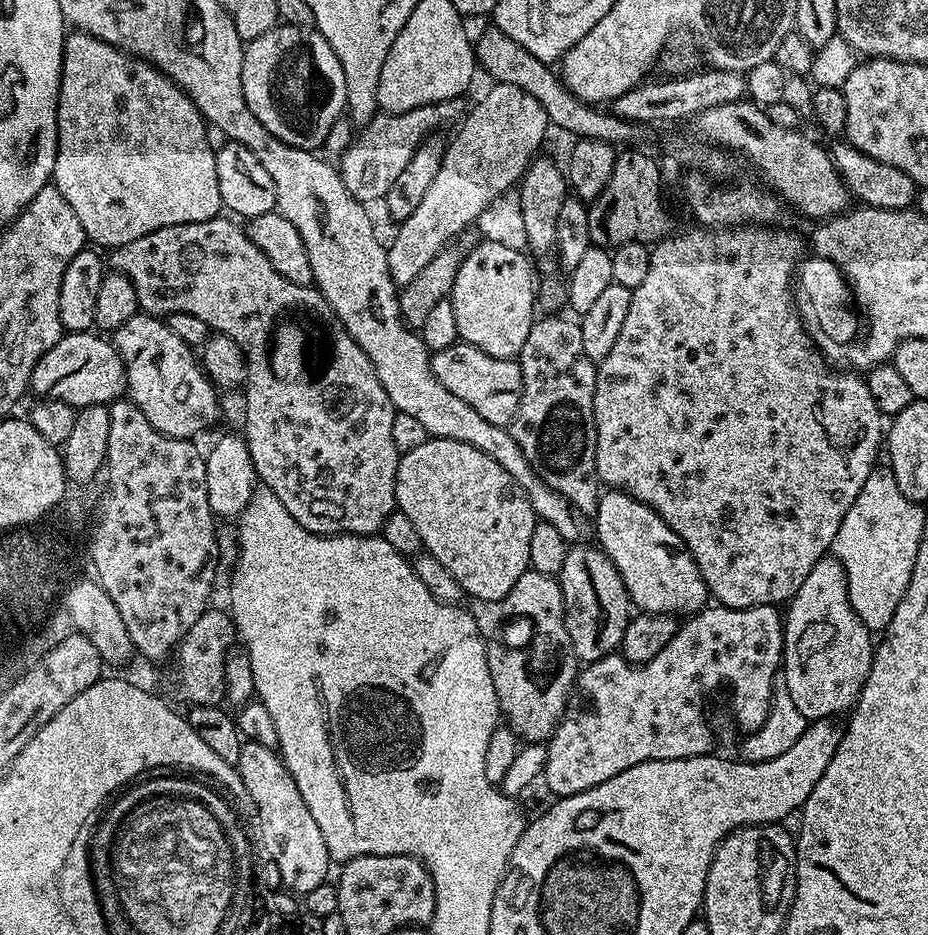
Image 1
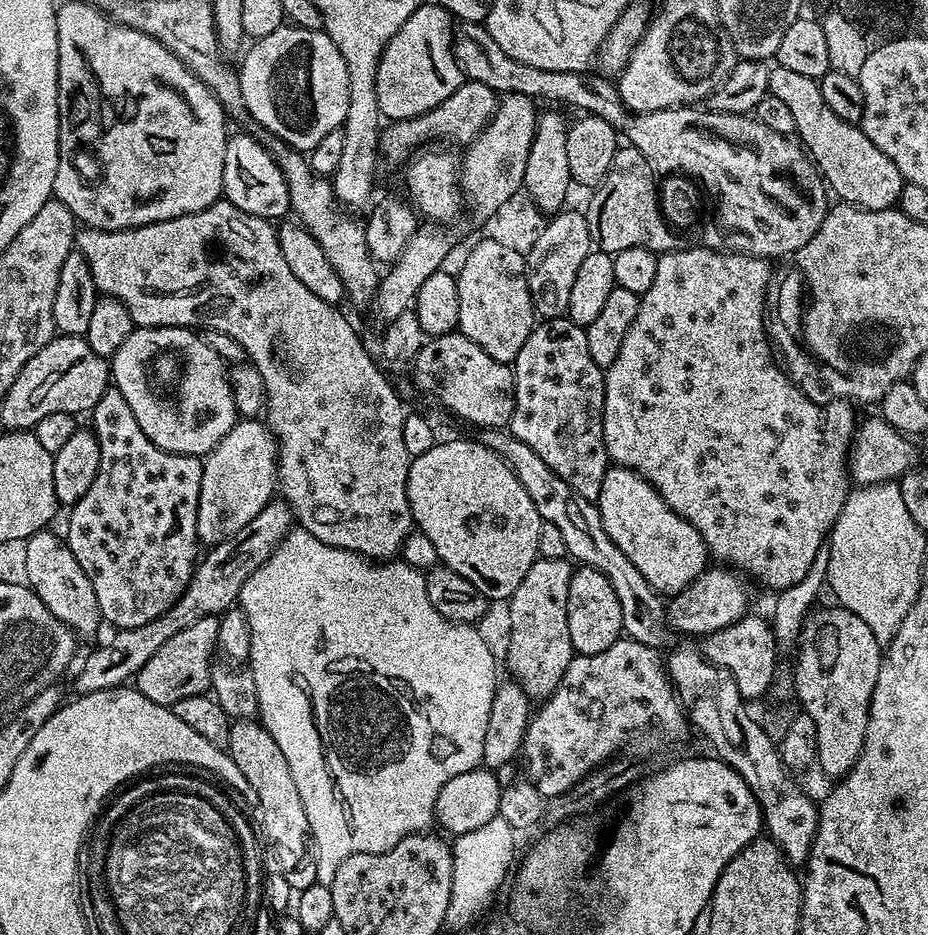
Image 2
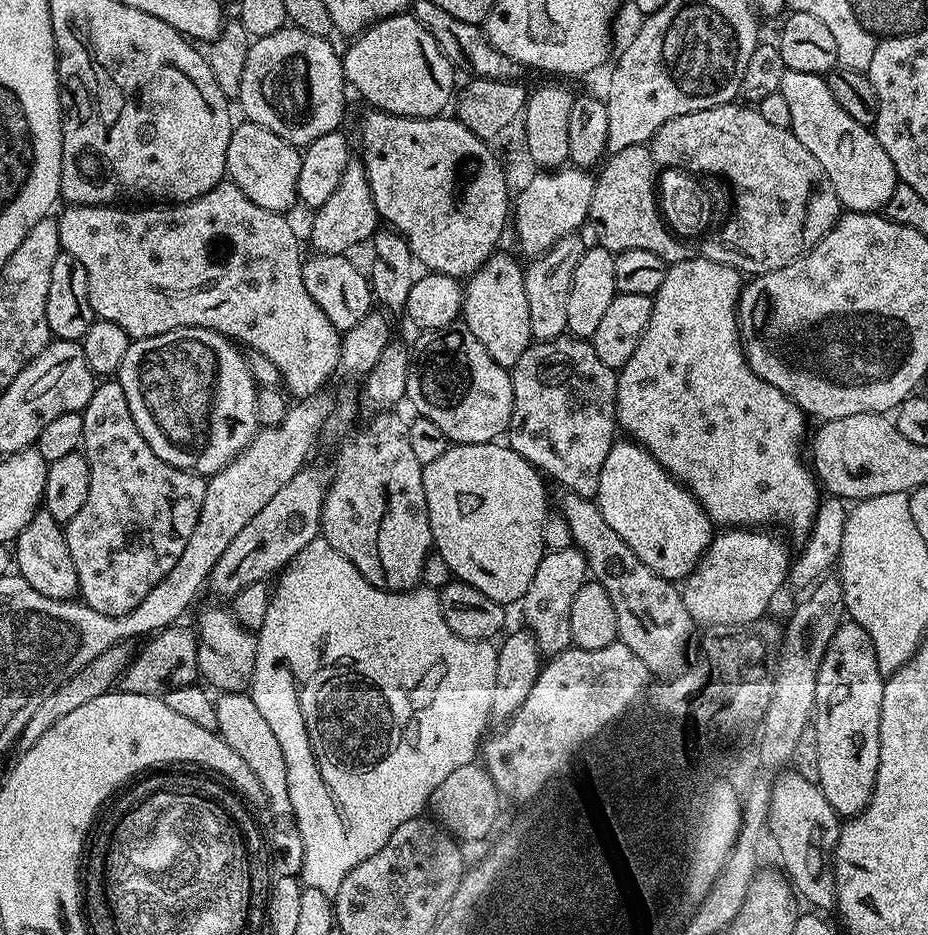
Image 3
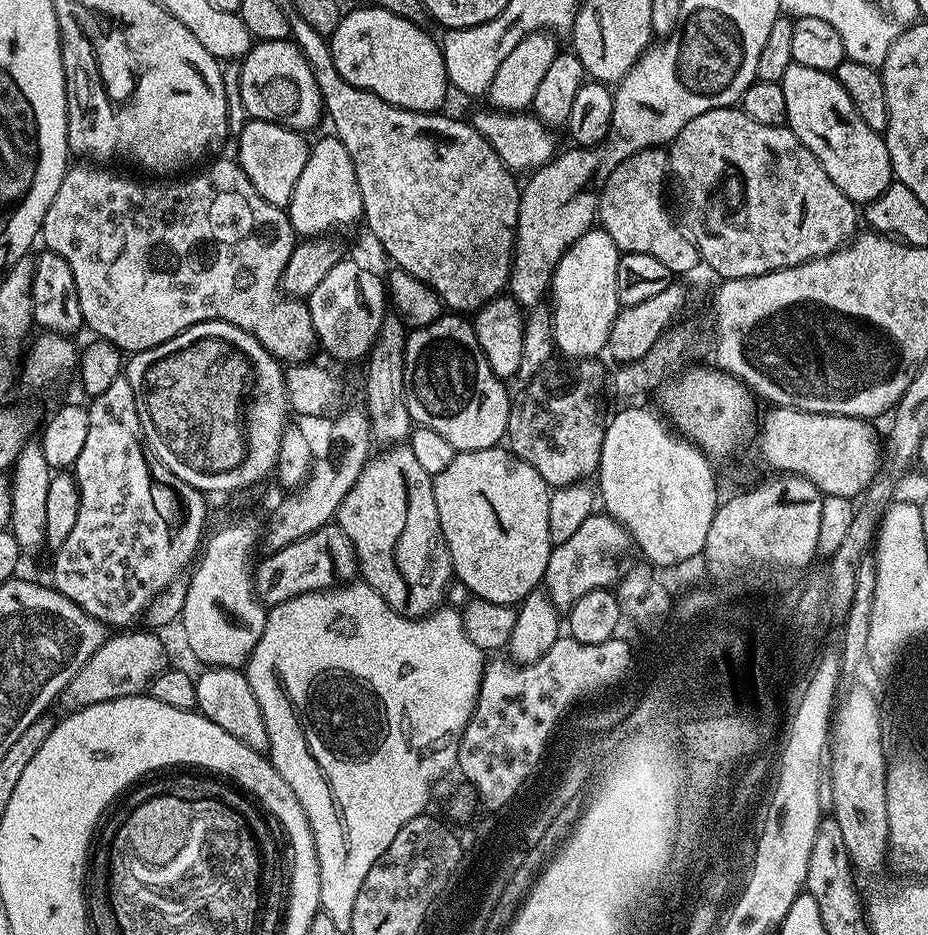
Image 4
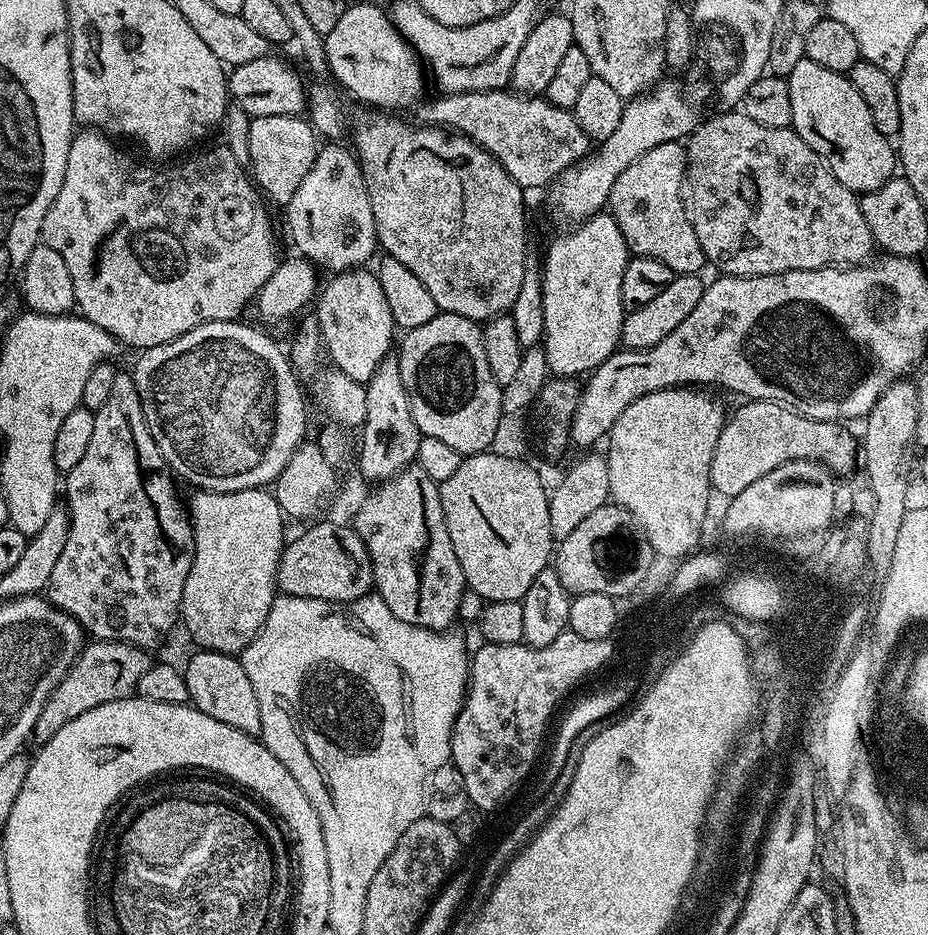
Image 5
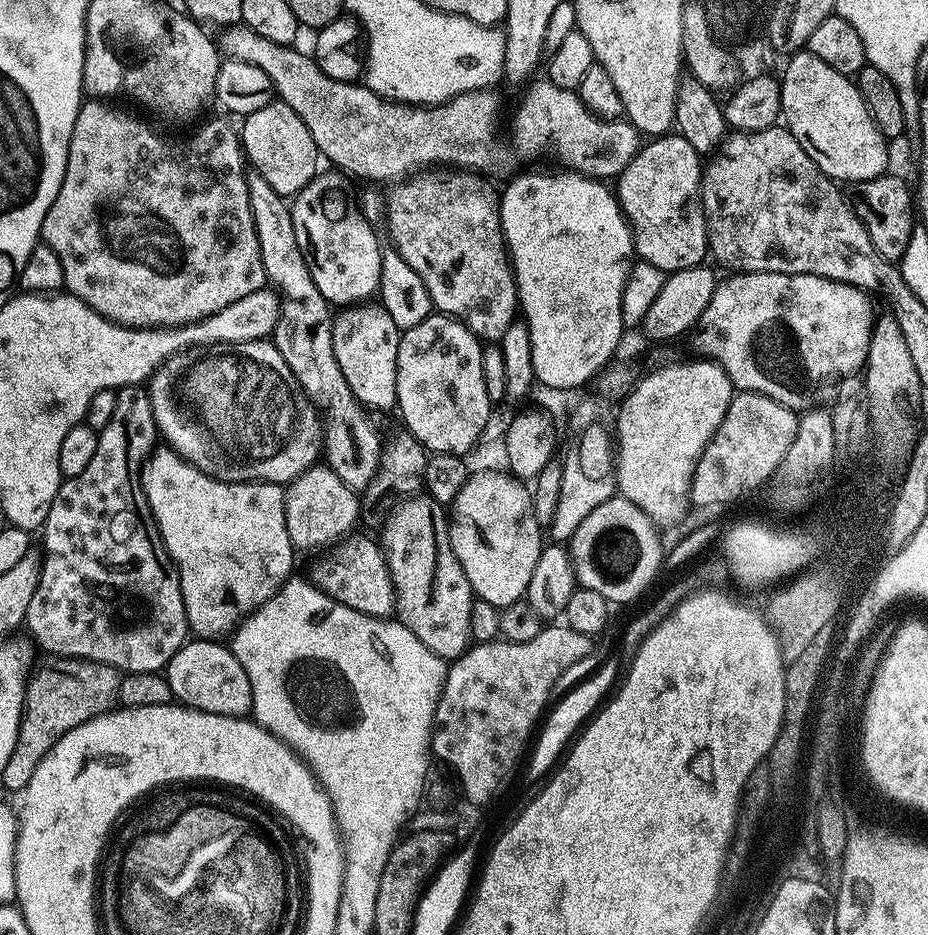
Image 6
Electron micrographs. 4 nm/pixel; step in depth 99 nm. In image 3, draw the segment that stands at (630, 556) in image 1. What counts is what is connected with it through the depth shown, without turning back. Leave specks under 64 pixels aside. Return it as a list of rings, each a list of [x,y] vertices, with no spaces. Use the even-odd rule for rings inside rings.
[[[628,438],[617,439],[613,443],[610,454],[606,454],[606,462],[602,462],[602,474],[598,478],[598,490],[594,499],[602,510],[602,518],[606,518],[606,526],[610,526],[610,530],[614,530],[614,534],[618,534],[618,538],[622,538],[622,542],[626,542],[626,546],[630,546],[630,550],[634,550],[634,554],[638,554],[638,558],[642,558],[642,562],[646,562],[646,566],[654,570],[654,574],[673,582],[683,581],[696,569],[696,564],[703,558],[705,550],[708,549],[708,543],[712,541],[714,535],[712,519],[704,513],[704,508],[692,497],[692,493],[680,481],[673,478],[644,447]]]

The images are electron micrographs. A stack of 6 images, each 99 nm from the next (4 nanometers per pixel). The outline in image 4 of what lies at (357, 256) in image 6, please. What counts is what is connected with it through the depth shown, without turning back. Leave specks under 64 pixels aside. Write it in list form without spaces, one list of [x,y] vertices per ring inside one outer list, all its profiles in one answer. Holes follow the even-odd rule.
[[[328,134],[321,138],[317,144],[313,143],[308,150],[306,167],[302,169],[302,175],[298,177],[298,186],[294,186],[294,194],[290,198],[286,209],[288,220],[292,223],[292,229],[296,231],[297,237],[314,238],[325,233],[334,224],[358,220],[363,215],[362,194],[358,190],[358,178],[354,174],[354,162],[350,162],[350,153],[346,146],[335,134]]]

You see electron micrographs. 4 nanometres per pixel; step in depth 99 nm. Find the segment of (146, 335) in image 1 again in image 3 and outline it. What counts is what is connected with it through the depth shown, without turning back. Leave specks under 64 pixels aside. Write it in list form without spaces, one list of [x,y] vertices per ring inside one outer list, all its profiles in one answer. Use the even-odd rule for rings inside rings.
[[[179,328],[166,334],[158,334],[154,338],[132,340],[126,350],[126,358],[122,358],[118,379],[122,390],[126,390],[126,402],[128,403],[130,414],[134,418],[134,426],[138,426],[142,438],[146,438],[146,446],[150,446],[150,450],[154,450],[154,454],[158,454],[158,458],[162,458],[162,462],[166,462],[175,468],[180,468],[183,472],[194,472],[197,476],[205,478],[212,476],[215,472],[221,472],[252,441],[252,437],[258,431],[258,423],[256,421],[256,393],[258,385],[256,379],[252,377],[250,366],[244,361],[244,352],[228,337],[217,332],[211,332],[205,328]]]

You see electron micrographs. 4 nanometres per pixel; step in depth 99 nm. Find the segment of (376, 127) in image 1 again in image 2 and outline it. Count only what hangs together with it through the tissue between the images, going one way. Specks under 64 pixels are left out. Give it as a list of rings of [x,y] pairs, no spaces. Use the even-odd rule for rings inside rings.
[[[467,79],[460,84],[458,90],[440,102],[433,110],[412,119],[396,120],[389,123],[380,137],[381,153],[392,164],[405,163],[421,146],[439,141],[438,138],[452,138],[461,144],[468,144],[475,140],[478,133],[488,124],[488,120],[496,112],[499,104],[497,93],[480,82]]]

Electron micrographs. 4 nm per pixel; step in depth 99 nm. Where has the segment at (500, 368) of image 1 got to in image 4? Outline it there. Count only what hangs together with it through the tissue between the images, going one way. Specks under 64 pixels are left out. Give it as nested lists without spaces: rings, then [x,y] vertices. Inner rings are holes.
[[[442,314],[430,322],[430,326],[409,331],[404,351],[404,405],[408,408],[408,419],[413,425],[442,434],[457,452],[494,448],[505,439],[513,401],[510,396],[508,400],[504,388],[507,388],[505,381],[490,370],[490,362],[486,362],[486,354],[482,354],[482,346],[478,346],[471,319],[460,314]]]

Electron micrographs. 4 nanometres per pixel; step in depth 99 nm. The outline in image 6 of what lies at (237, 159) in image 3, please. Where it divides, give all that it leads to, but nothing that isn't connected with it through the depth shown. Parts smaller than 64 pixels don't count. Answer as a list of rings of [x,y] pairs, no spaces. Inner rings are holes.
[[[283,102],[262,106],[262,110],[247,113],[243,120],[244,129],[241,127],[238,135],[247,163],[256,167],[261,181],[270,185],[279,196],[297,196],[318,175],[316,143],[310,138],[310,130],[306,130],[306,122],[302,122],[292,107]]]

